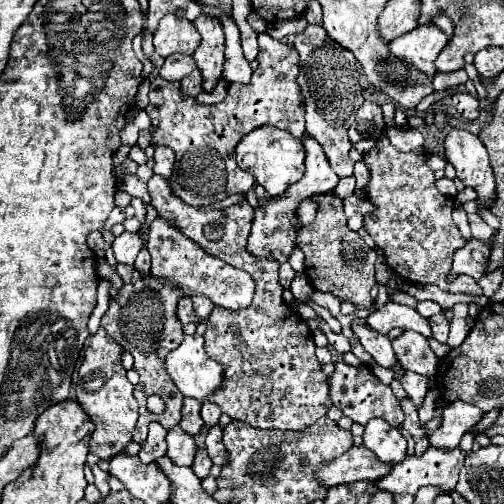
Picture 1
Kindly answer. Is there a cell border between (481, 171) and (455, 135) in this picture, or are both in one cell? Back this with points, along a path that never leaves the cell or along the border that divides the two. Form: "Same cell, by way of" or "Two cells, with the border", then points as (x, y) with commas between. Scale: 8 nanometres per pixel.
Same cell, by way of (458, 157)

